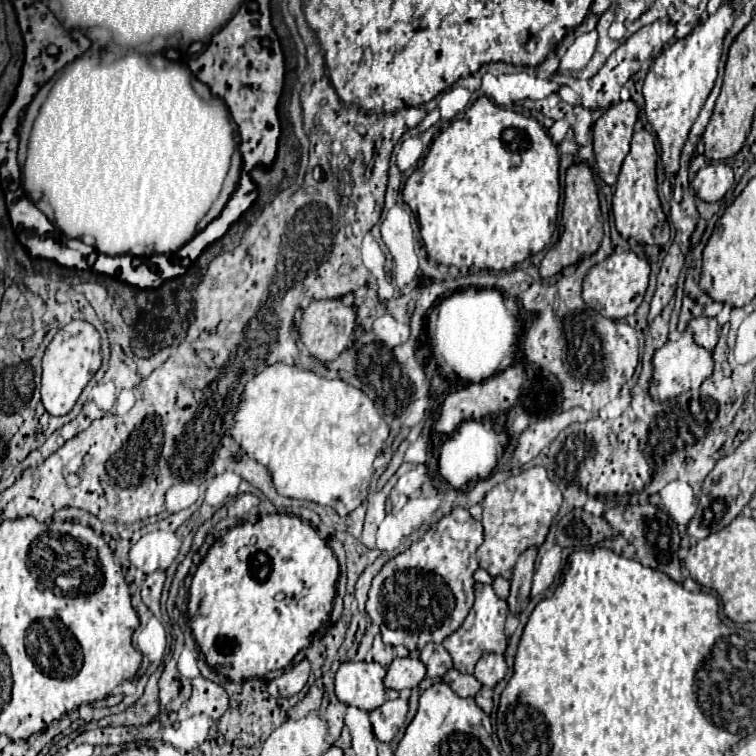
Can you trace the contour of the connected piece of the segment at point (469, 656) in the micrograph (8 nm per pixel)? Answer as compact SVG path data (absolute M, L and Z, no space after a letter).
M476 583L474 587L476 591L476 601L474 607L470 609L466 621L462 623L462 627L452 633L442 645L444 649L450 653L452 661L454 661L454 669L458 669L460 673L472 673L478 659L482 657L482 653L486 651L494 651L494 653L504 653L504 645L506 645L506 637L504 637L504 623L508 617L508 605L506 601L498 599L494 589L490 585L482 585Z

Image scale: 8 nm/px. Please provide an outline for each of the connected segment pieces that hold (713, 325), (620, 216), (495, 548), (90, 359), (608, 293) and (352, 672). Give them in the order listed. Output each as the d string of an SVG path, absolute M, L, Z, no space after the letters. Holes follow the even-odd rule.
M698 317L690 321L690 329L694 333L694 339L698 345L706 347L708 351L714 349L714 345L718 343L718 331L720 331L720 325L714 317L700 317L700 323L698 323Z
M644 129L634 133L630 153L622 163L622 171L620 171L614 199L612 199L614 223L618 233L624 239L632 237L638 243L648 243L648 245L664 245L670 241L670 221L664 215L662 203L656 193L656 163L658 163L658 153L656 153L656 141L652 133ZM656 229L660 231L658 235L654 233Z
M532 467L518 475L508 477L504 483L498 483L482 501L484 507L484 543L476 551L478 563L492 577L512 579L516 559L530 547L540 547L550 531L550 525L562 505L562 493L554 485L544 467Z
M72 321L66 327L62 327L56 337L46 347L44 359L42 359L42 403L50 415L68 415L72 407L76 405L78 397L82 395L88 381L94 377L94 373L102 365L100 355L100 335L94 329L94 325L86 321Z
M632 251L624 253L612 253L608 259L592 267L584 279L582 285L582 299L588 307L596 309L602 317L608 319L624 319L628 315L634 315L640 307L650 277L650 263L642 257L638 257Z
M342 663L336 671L336 697L364 711L380 709L386 701L386 667L378 663Z

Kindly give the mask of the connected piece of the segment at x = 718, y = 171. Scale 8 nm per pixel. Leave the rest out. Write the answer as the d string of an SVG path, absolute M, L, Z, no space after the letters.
M716 163L700 169L692 181L692 189L706 203L720 201L732 185L734 185L734 171L726 163Z

